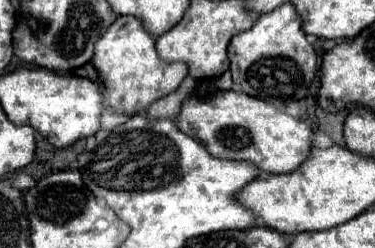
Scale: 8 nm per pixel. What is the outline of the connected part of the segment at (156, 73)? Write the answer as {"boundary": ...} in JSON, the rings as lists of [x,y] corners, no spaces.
{"boundary":[[[119,16],[107,34],[99,38],[95,44],[93,54],[93,66],[99,74],[101,86],[103,86],[103,98],[105,106],[113,108],[123,114],[141,114],[145,112],[155,100],[165,98],[177,90],[181,80],[187,76],[187,66],[173,62],[159,62],[159,56],[155,52],[155,38],[147,34],[141,26],[141,22],[133,16]]]}

